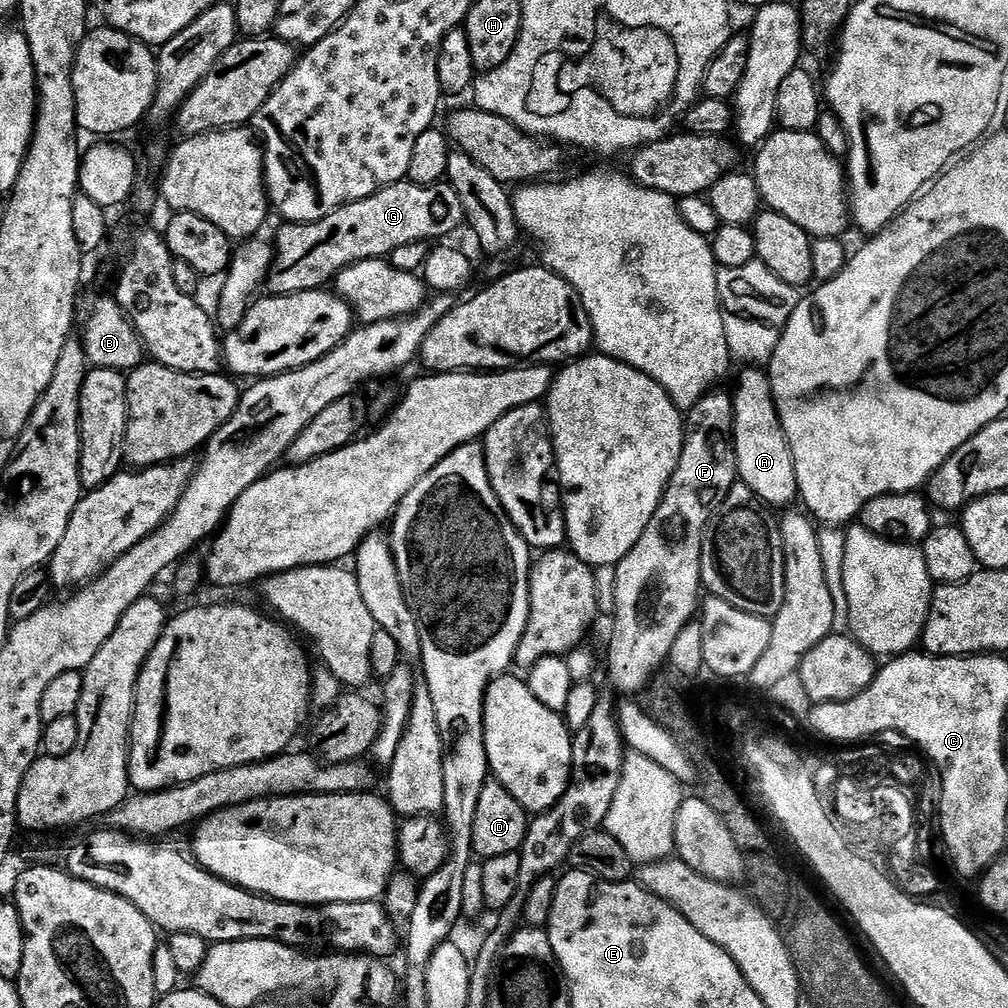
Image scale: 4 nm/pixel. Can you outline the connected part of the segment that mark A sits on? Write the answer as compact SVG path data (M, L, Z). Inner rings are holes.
M748 368L736 380L736 393L730 396L730 447L739 479L742 484L744 480L745 486L754 495L761 496L768 504L788 504L792 499L797 499L796 471L788 450L788 439L784 436L784 427L780 425L780 415L776 413L776 403L772 400L772 384L767 371Z

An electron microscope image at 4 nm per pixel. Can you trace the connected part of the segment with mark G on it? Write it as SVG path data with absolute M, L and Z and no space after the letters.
M390 184L387 188L379 188L373 196L336 208L320 220L285 223L275 245L274 269L266 277L267 291L286 296L293 292L304 292L304 284L311 284L316 290L323 285L324 276L331 277L350 264L387 257L398 246L439 241L436 232L442 233L444 237L444 228L440 228L440 220L444 220L444 216L440 216L440 212L444 212L444 196L438 196L437 193L438 187L426 184Z

